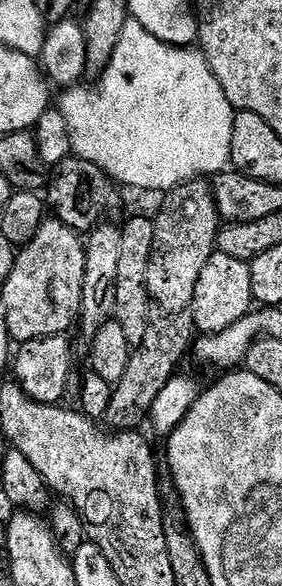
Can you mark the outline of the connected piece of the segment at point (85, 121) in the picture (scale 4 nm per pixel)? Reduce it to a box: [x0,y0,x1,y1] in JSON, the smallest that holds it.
[56,17,236,193]

